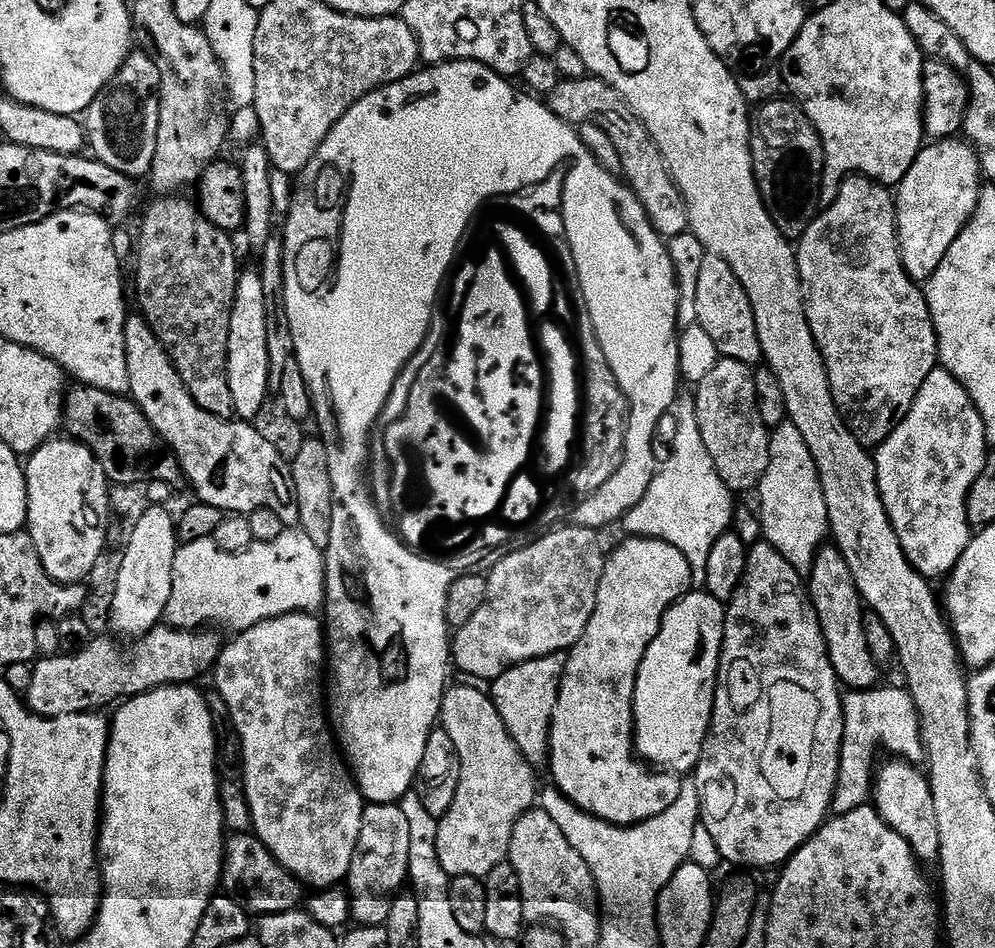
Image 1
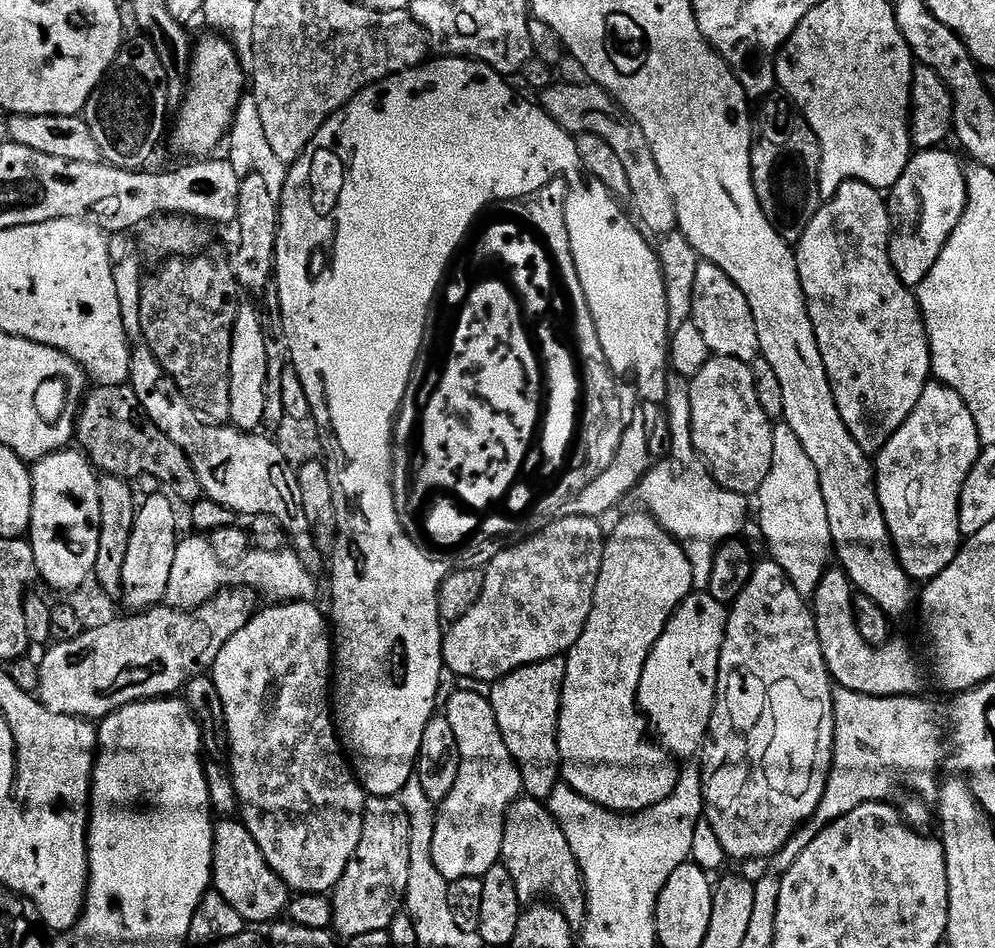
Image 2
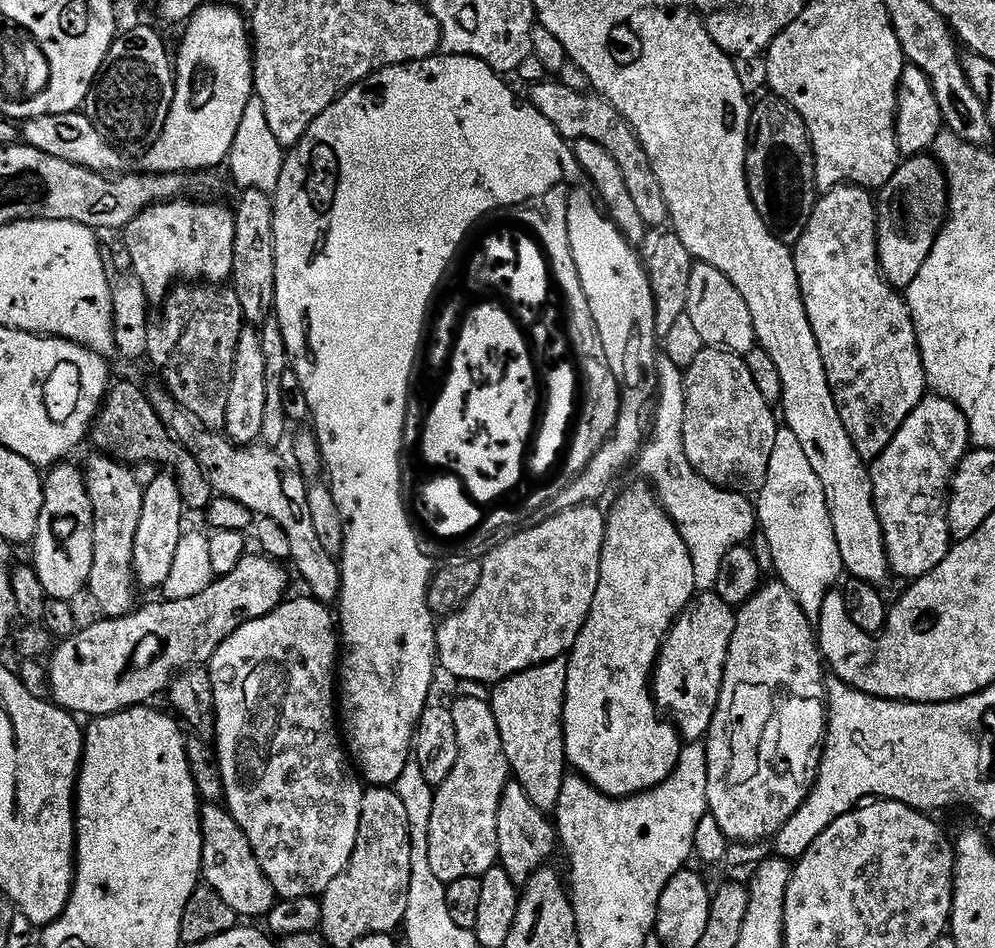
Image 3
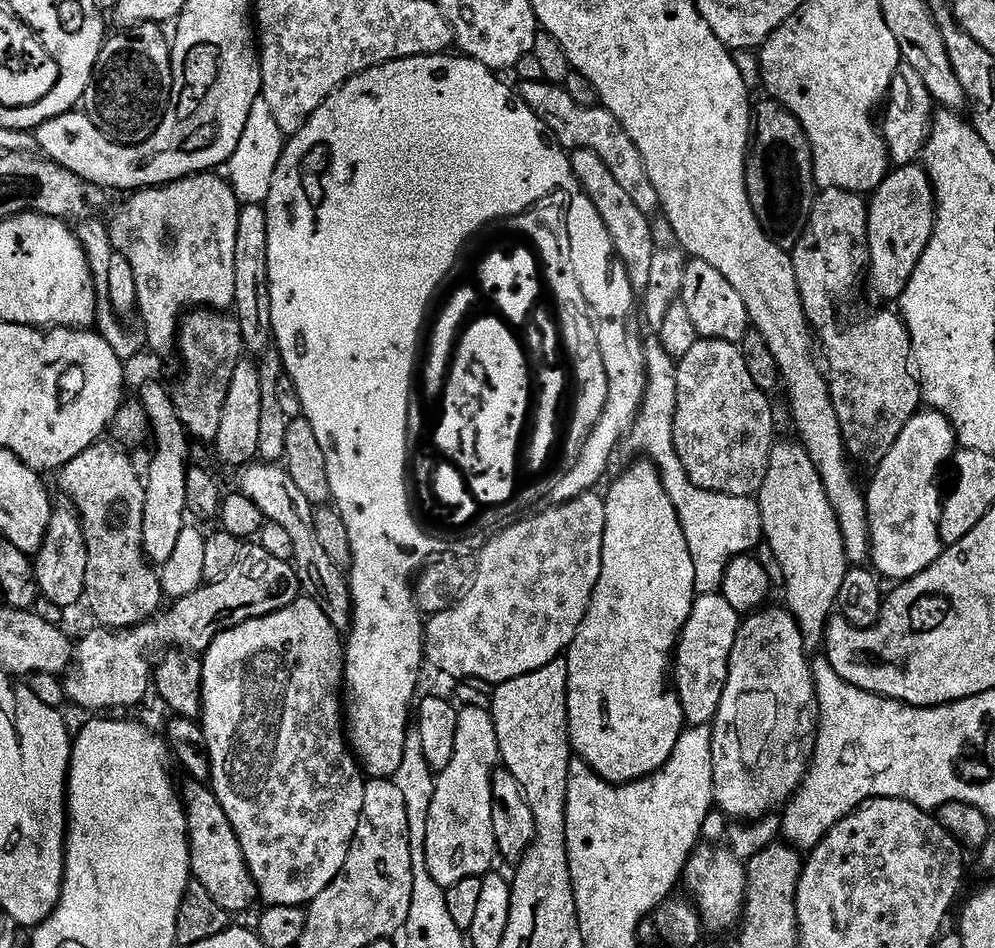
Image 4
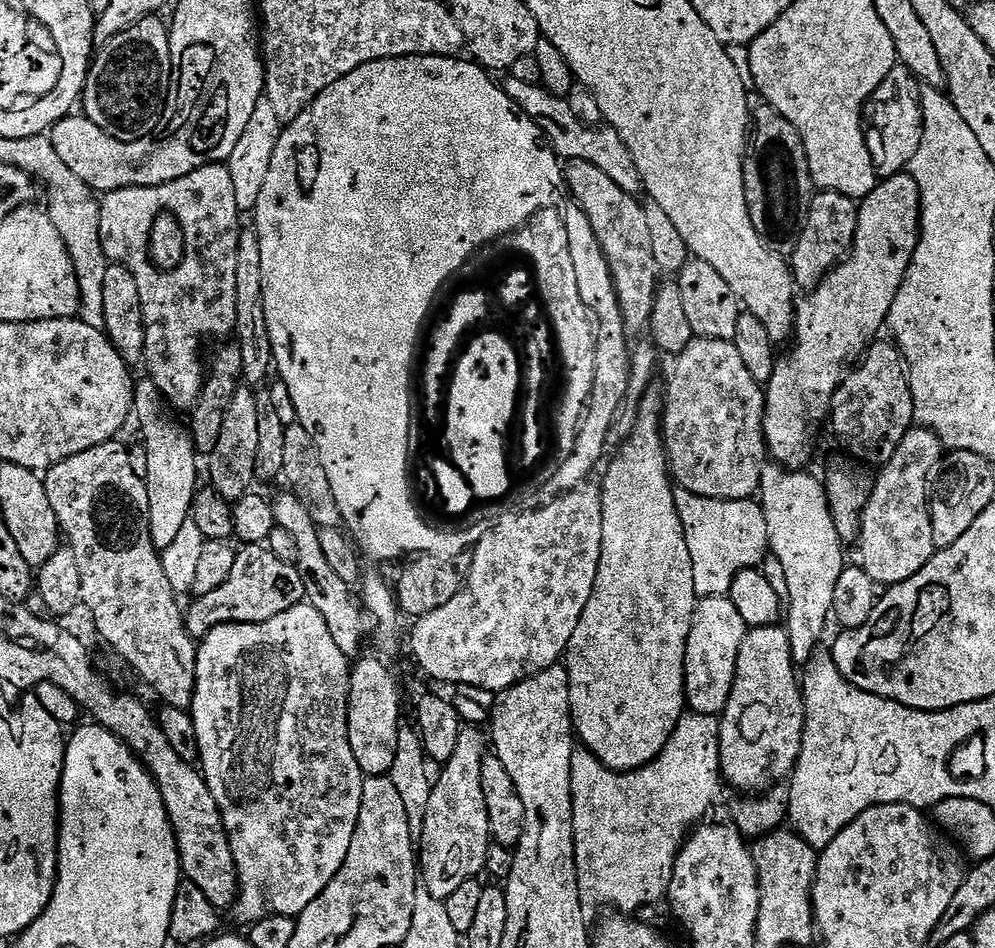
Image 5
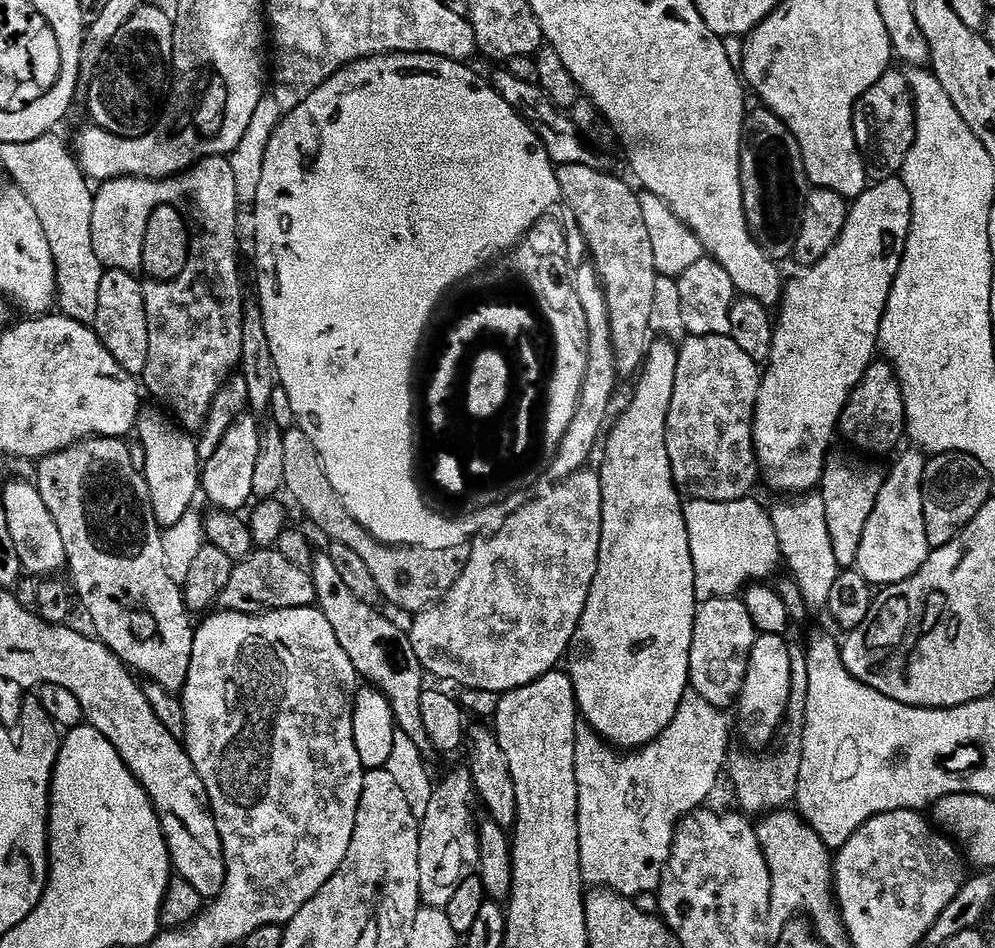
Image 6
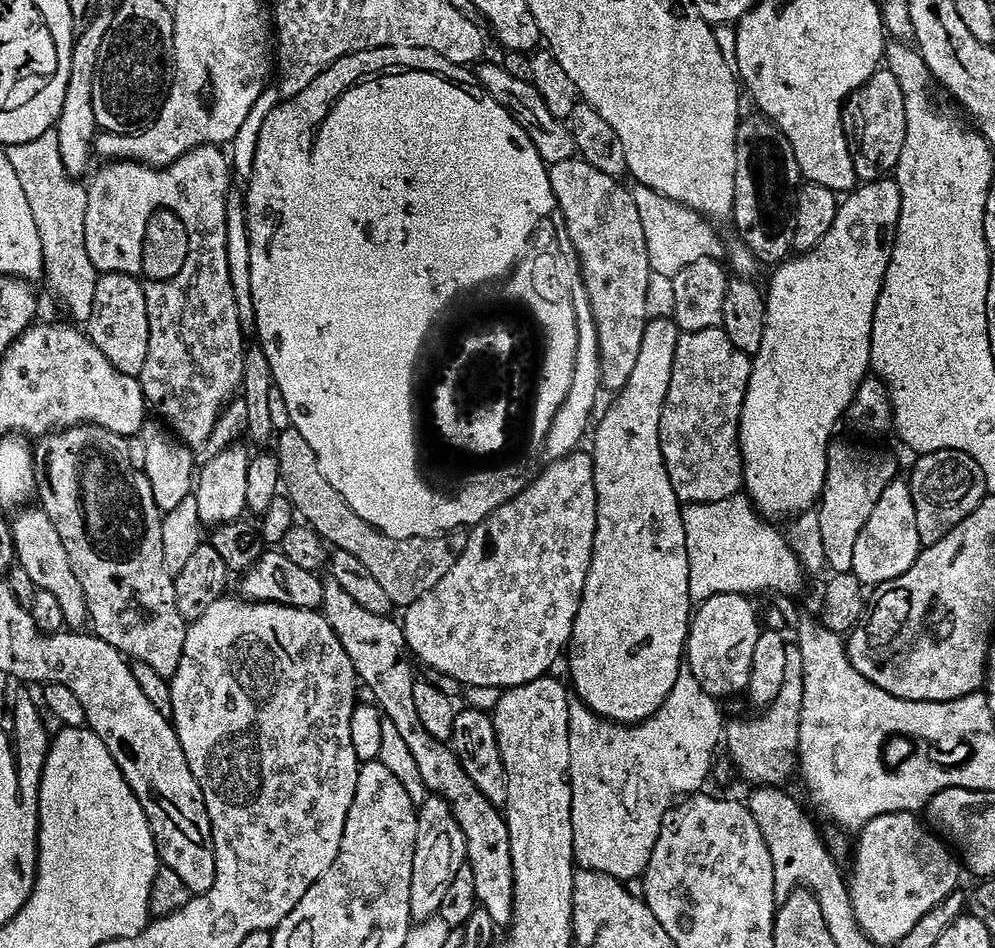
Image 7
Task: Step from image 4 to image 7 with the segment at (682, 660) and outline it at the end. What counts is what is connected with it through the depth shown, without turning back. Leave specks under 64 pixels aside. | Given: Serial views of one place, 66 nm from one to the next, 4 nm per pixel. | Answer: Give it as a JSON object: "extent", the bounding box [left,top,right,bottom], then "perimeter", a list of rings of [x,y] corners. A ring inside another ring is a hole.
{"extent":[686,594,762,698],"perimeter":[[[718,594],[695,609],[692,627],[688,630],[688,650],[686,653],[687,671],[698,678],[698,682],[706,690],[706,694],[717,698],[736,696],[745,691],[750,682],[750,674],[754,666],[754,649],[758,647],[758,638],[762,631],[762,620],[756,617],[756,608],[751,599],[738,594]]]}

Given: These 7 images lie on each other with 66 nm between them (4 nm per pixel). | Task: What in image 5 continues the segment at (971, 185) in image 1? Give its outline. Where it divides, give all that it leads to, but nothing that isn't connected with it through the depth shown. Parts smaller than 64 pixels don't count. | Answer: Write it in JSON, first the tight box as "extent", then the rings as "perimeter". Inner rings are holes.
{"extent":[764,171,920,470],"perimeter":[[[907,171],[900,172],[896,176],[881,179],[877,183],[875,190],[866,199],[859,201],[858,207],[860,210],[858,214],[858,230],[852,243],[850,255],[841,260],[815,288],[799,297],[796,305],[796,326],[792,329],[792,338],[790,341],[790,347],[792,349],[785,356],[783,353],[777,359],[776,365],[774,366],[774,374],[766,386],[764,394],[764,441],[768,443],[768,451],[771,459],[782,468],[804,470],[809,467],[808,463],[811,462],[812,455],[816,452],[816,435],[820,432],[820,419],[823,416],[825,419],[826,414],[831,413],[832,400],[836,396],[836,391],[839,390],[840,384],[843,382],[845,376],[848,375],[853,365],[869,351],[870,345],[879,337],[876,335],[879,334],[880,328],[882,332],[882,329],[887,325],[890,306],[894,306],[894,298],[898,298],[898,290],[906,278],[908,268],[914,258],[914,252],[920,241],[920,187],[918,186],[918,182],[914,182],[914,178]]]}

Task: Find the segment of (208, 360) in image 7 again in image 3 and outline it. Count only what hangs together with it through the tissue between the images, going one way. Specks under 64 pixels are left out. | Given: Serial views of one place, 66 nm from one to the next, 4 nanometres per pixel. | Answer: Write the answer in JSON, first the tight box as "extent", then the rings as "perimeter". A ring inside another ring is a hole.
{"extent":[122,198,234,301],"perimeter":[[[181,198],[171,200],[169,204],[156,204],[138,214],[138,218],[134,218],[134,222],[130,222],[127,228],[123,229],[122,241],[126,249],[130,250],[133,259],[131,271],[140,279],[139,287],[144,290],[149,301],[163,301],[180,281],[220,286],[231,277],[234,266],[234,212],[231,207],[223,208],[216,203],[220,202],[197,202]]]}

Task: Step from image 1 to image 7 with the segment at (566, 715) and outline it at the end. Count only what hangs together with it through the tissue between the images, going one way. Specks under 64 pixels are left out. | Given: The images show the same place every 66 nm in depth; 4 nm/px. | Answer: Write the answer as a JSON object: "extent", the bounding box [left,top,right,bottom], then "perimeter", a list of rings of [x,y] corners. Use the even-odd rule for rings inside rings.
{"extent":[566,322,694,726],"perimeter":[[[660,322],[649,323],[644,332],[642,354],[638,354],[630,382],[626,382],[600,425],[598,420],[594,428],[596,441],[590,447],[590,455],[596,461],[598,494],[594,554],[572,639],[566,649],[566,661],[572,671],[570,684],[578,699],[604,720],[629,726],[649,720],[666,698],[670,698],[686,664],[688,630],[694,615],[684,513],[680,499],[674,494],[660,445],[662,410],[666,406],[666,394],[670,394],[670,374],[674,370],[678,339],[675,331],[664,332],[664,327]]]}

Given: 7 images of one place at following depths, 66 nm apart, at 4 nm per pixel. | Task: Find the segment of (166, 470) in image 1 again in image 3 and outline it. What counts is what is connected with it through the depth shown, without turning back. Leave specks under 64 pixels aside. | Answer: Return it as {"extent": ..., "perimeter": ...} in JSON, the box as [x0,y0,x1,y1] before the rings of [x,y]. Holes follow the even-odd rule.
{"extent":[90,383,214,513],"perimeter":[[[113,383],[108,389],[108,395],[104,397],[104,404],[100,408],[100,413],[96,416],[92,424],[90,433],[90,444],[96,447],[97,453],[110,456],[114,460],[119,460],[121,464],[135,466],[140,461],[151,461],[157,466],[168,464],[167,471],[176,479],[178,494],[182,494],[182,502],[189,513],[203,513],[207,509],[214,497],[212,484],[208,480],[208,473],[205,465],[189,450],[183,443],[174,439],[173,433],[160,421],[160,415],[154,410],[154,406],[148,400],[148,393],[136,384],[116,384]]]}

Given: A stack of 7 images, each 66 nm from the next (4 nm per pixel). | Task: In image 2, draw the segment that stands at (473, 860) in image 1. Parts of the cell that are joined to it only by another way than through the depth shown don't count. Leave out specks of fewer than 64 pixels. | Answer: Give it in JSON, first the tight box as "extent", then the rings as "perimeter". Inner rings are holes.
{"extent":[432,692,524,874],"perimeter":[[[480,692],[454,693],[448,700],[446,715],[451,728],[454,729],[454,738],[458,738],[460,765],[454,788],[450,790],[450,794],[446,794],[446,798],[436,809],[432,851],[437,861],[444,862],[452,844],[460,843],[456,848],[456,860],[449,862],[447,871],[449,873],[457,871],[456,873],[460,874],[480,874],[489,867],[493,859],[491,856],[499,854],[502,850],[504,819],[508,813],[508,807],[524,792],[524,783],[520,767],[516,765],[516,759],[512,757],[510,750],[506,750],[506,742],[502,742],[502,730],[498,730],[498,718],[494,718],[492,701],[485,693],[484,696]]]}

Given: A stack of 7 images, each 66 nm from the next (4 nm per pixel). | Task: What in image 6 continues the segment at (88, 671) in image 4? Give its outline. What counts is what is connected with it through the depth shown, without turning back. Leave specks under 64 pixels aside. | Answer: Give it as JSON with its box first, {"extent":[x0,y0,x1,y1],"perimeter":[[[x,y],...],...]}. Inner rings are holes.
{"extent":[218,550,316,616],"perimeter":[[[253,550],[246,559],[239,561],[233,567],[230,574],[230,583],[226,590],[222,590],[218,601],[219,607],[226,612],[241,612],[256,616],[260,612],[277,612],[278,610],[290,610],[291,608],[311,608],[316,603],[314,594],[314,582],[312,574],[308,568],[294,566],[294,562],[289,562],[287,558],[282,558],[282,554],[275,550]]]}

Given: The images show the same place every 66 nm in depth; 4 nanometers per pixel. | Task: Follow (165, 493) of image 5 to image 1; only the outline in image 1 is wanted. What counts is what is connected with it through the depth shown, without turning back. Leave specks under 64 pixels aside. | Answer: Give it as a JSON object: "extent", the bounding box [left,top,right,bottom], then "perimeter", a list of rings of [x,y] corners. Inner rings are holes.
{"extent":[111,506,178,636],"perimeter":[[[150,506],[142,518],[131,525],[124,557],[118,560],[117,590],[111,611],[111,631],[124,636],[144,636],[165,619],[164,611],[170,602],[174,558],[178,547],[177,521],[164,506]]]}

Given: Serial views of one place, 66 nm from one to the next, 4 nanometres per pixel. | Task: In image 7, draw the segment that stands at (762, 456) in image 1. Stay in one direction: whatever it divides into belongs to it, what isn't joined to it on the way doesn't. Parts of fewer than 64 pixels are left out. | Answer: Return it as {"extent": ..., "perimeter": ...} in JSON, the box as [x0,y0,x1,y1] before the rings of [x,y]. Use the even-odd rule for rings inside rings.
{"extent":[660,327,753,505],"perimeter":[[[723,327],[702,330],[701,332],[685,332],[677,339],[676,353],[674,354],[674,370],[670,374],[670,394],[666,394],[666,406],[662,410],[662,426],[660,427],[660,445],[662,446],[662,458],[666,462],[666,470],[670,474],[670,482],[674,486],[674,494],[680,499],[681,505],[709,504],[710,502],[722,502],[733,500],[741,495],[744,488],[744,459],[740,453],[740,419],[742,408],[746,402],[746,390],[750,386],[750,374],[752,373],[753,357],[746,355],[725,334]]]}

